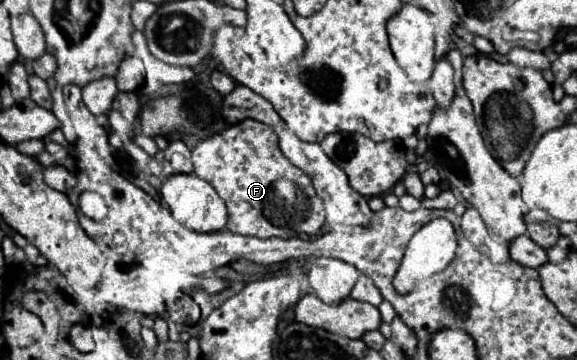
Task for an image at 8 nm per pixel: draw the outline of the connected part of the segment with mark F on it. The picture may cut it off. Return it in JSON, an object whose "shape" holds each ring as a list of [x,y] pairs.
{"shape":[[[244,119],[236,125],[230,125],[228,129],[214,133],[206,139],[202,139],[192,149],[192,161],[194,161],[194,173],[198,173],[202,179],[210,181],[214,189],[218,191],[220,199],[226,203],[228,209],[228,223],[226,229],[240,235],[256,235],[256,237],[296,237],[300,233],[314,235],[324,225],[324,203],[318,199],[314,187],[308,191],[310,181],[300,169],[296,169],[280,151],[278,151],[278,137],[270,127],[264,123]]]}

